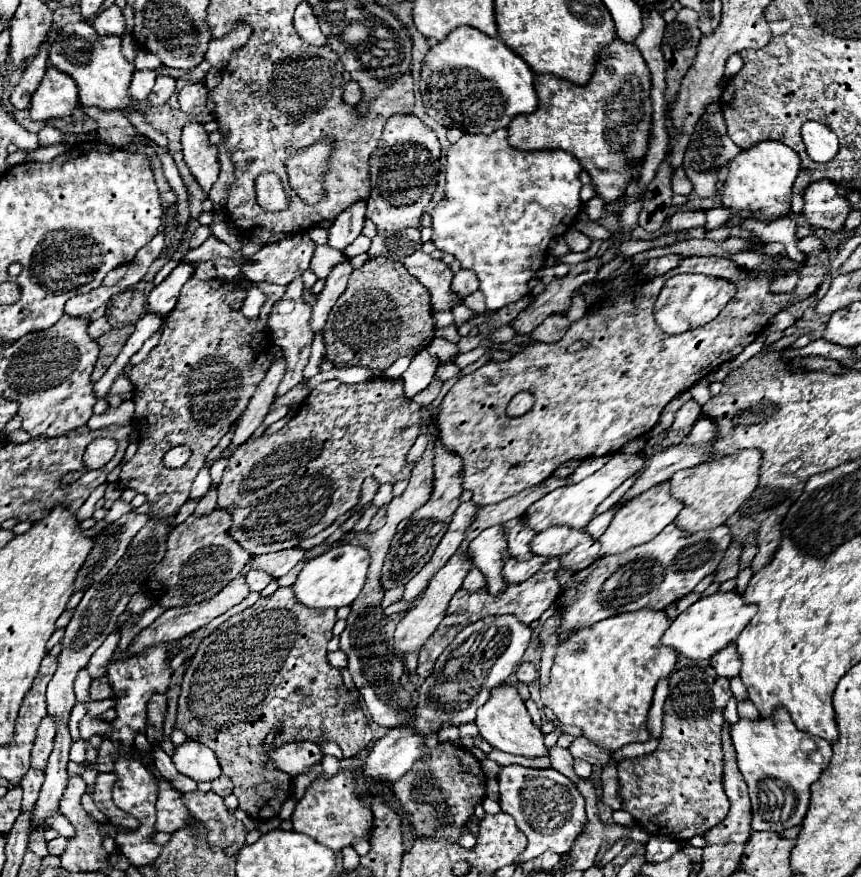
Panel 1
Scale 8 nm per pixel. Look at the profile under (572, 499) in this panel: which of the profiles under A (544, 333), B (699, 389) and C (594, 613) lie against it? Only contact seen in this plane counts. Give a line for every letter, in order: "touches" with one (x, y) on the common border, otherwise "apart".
A: apart
B: apart
C: apart

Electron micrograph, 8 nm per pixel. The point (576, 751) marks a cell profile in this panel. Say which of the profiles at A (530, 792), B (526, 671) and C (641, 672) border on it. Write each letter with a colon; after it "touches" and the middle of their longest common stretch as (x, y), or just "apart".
A: apart
B: apart
C: touches (596, 744)

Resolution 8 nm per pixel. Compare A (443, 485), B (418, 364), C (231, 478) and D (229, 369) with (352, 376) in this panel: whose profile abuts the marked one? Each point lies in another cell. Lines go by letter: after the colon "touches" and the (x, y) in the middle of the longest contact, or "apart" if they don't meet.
A: apart
B: apart
C: touches (343, 382)
D: apart

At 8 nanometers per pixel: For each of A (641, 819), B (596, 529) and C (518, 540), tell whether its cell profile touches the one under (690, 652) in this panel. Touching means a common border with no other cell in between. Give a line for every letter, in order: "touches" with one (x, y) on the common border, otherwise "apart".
A: touches (701, 661)
B: apart
C: apart

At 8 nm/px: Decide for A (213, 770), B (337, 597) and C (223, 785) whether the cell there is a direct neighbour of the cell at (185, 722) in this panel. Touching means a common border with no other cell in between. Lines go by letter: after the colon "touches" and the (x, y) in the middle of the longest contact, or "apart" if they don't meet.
A: touches (210, 749)
B: touches (300, 602)
C: touches (230, 779)

